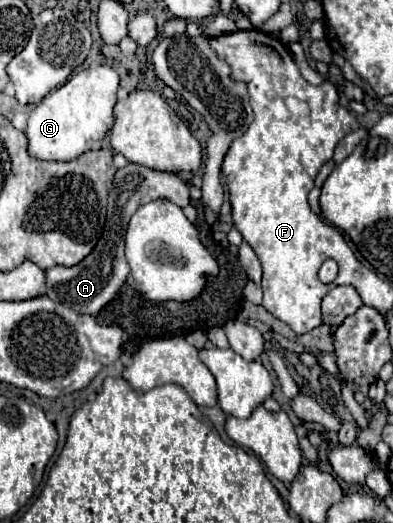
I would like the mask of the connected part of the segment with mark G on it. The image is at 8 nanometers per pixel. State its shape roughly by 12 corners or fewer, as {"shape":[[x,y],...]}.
{"shape":[[73,73],[31,111],[29,155],[71,161],[113,127],[119,75]]}

